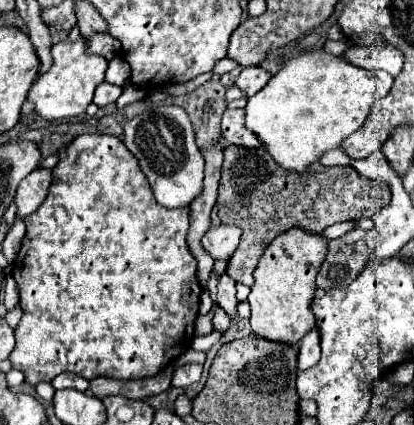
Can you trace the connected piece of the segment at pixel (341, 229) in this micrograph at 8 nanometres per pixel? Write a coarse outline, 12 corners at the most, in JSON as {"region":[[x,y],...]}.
{"region":[[357,222],[329,226],[323,236],[333,240],[357,228]]}

